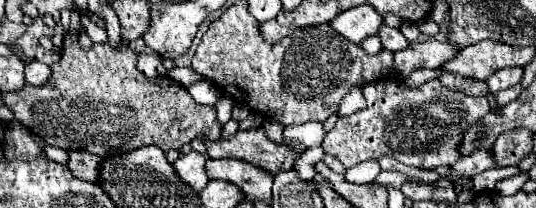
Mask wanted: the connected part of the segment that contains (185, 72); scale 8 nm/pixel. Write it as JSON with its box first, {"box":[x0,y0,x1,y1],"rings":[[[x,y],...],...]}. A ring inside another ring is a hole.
{"box":[168,67,208,87],"rings":[[[174,67],[174,69],[168,73],[168,77],[178,79],[184,87],[190,87],[190,85],[200,83],[200,81],[208,81],[206,77],[198,75],[198,73],[196,73],[196,71],[192,71],[192,69],[186,69],[186,67]]]}

